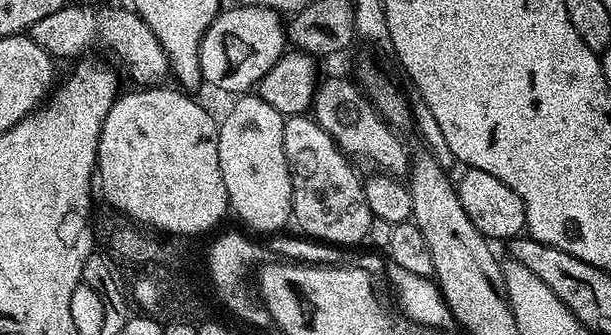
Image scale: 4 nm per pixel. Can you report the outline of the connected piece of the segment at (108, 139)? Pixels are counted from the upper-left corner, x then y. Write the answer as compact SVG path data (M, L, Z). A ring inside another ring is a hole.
M153 85L148 89L133 89L137 91L130 95L118 94L111 105L103 121L97 150L99 191L105 194L110 208L138 220L146 219L161 231L170 231L173 235L201 235L230 210L223 173L219 169L219 123L193 100L192 94L181 89L172 91L165 86Z

